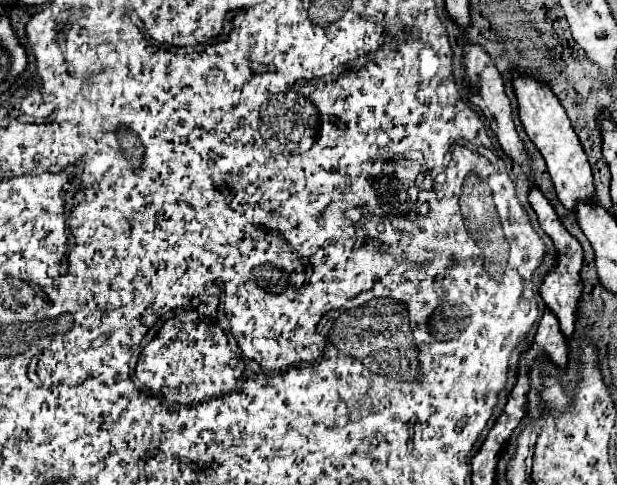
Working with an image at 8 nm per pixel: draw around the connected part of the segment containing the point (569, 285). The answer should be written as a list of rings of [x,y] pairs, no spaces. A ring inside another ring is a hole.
[[[532,187],[530,189],[530,195],[528,195],[528,201],[532,205],[532,209],[536,211],[538,215],[538,223],[540,227],[544,229],[544,233],[554,241],[554,247],[556,247],[556,253],[558,253],[558,263],[542,277],[542,285],[540,285],[540,295],[542,299],[546,301],[546,305],[558,315],[558,321],[560,321],[560,329],[566,337],[572,337],[574,333],[574,311],[578,307],[578,301],[580,301],[580,291],[582,291],[582,281],[580,281],[580,267],[582,267],[582,247],[578,243],[578,239],[574,239],[566,229],[564,225],[560,223],[554,207],[546,201],[546,197],[542,195],[542,191],[538,187]]]

